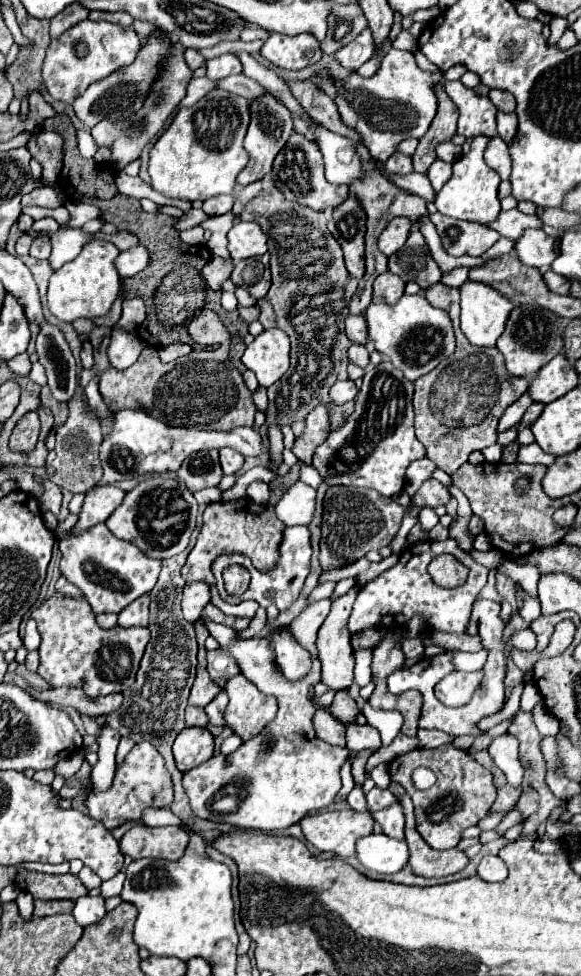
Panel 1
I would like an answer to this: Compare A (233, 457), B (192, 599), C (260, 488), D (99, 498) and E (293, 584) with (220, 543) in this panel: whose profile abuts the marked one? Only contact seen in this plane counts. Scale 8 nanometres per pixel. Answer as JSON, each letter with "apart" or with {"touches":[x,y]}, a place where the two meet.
{"A":"apart","B":{"touches":[203,581]},"C":{"touches":[257,502]},"D":"apart","E":{"touches":[221,596]}}

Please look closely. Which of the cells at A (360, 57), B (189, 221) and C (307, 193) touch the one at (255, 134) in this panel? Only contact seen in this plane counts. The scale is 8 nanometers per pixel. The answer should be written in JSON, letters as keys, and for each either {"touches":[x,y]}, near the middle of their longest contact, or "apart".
{"A":"apart","B":"apart","C":{"touches":[280,150]}}

